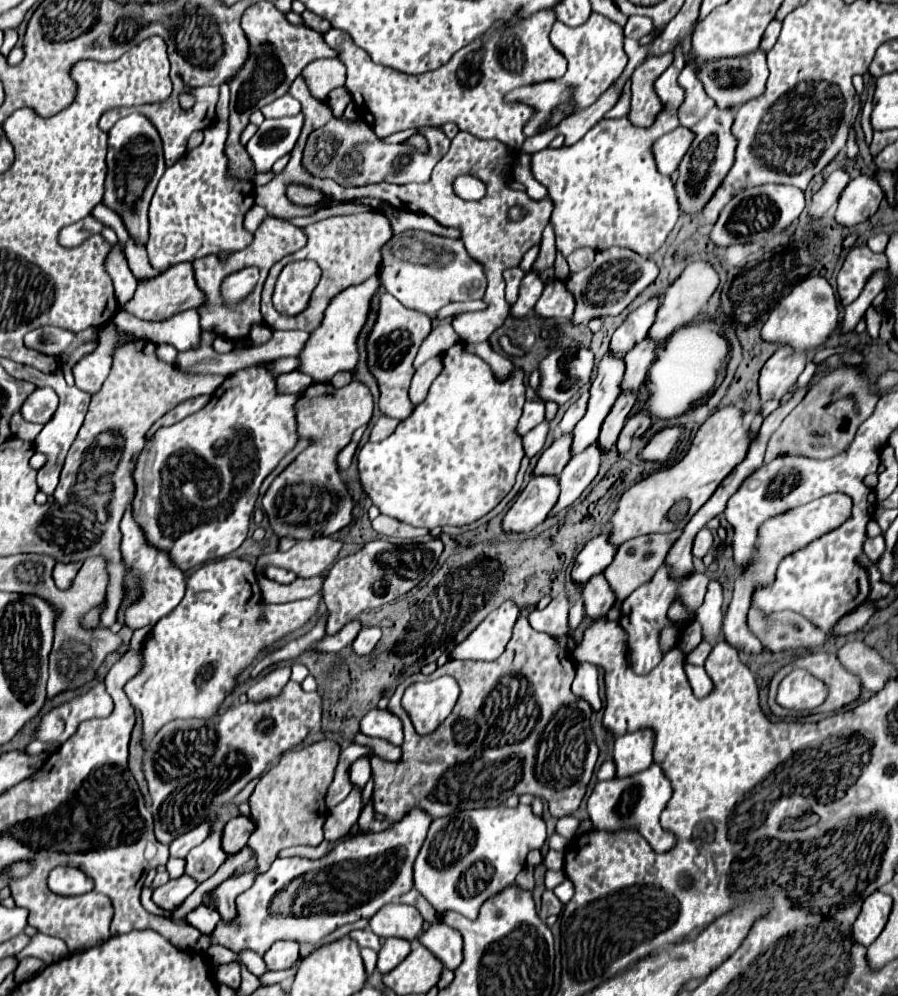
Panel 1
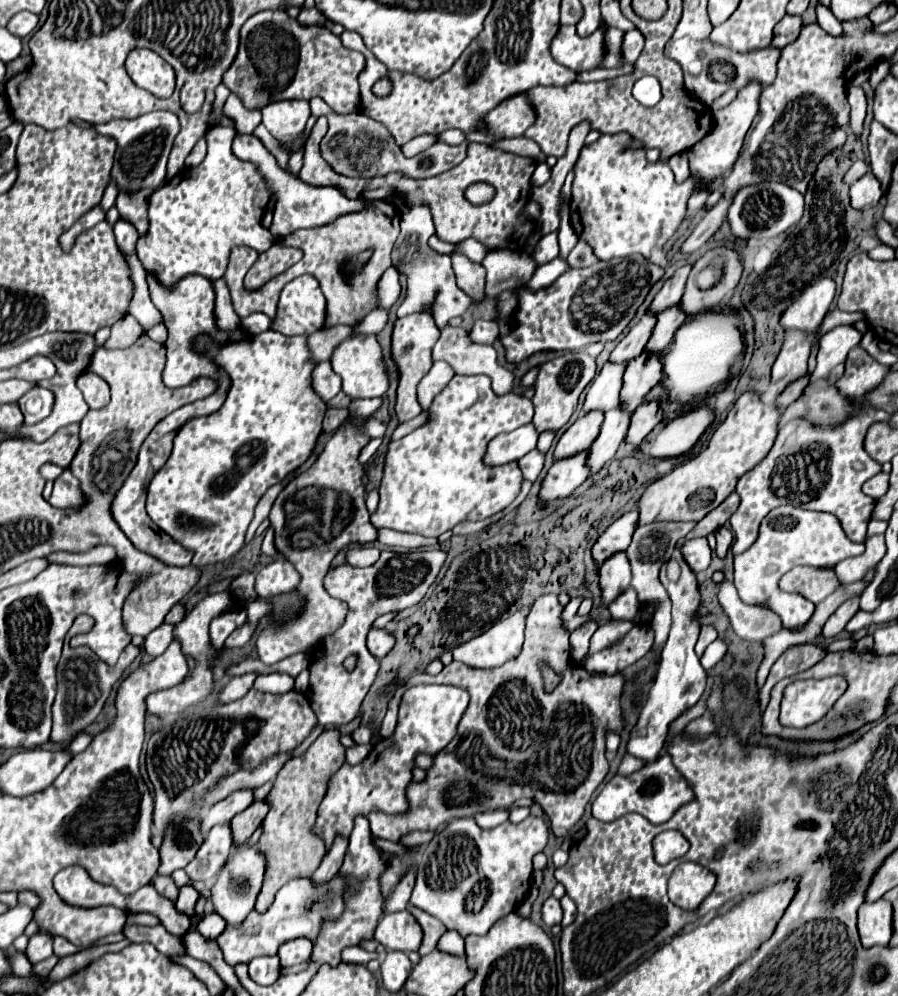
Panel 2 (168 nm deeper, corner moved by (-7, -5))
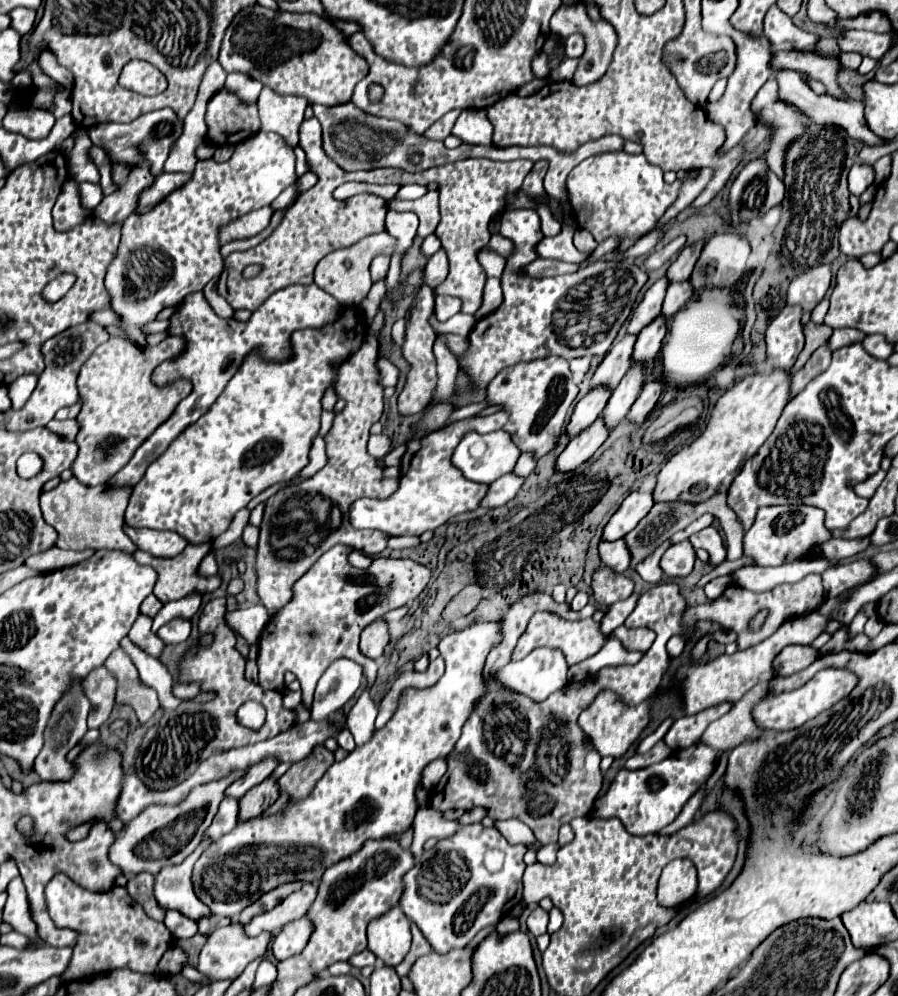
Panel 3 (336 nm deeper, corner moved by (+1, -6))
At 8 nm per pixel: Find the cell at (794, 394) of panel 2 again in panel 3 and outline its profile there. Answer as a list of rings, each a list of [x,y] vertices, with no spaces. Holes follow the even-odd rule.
[[[810,321],[810,323],[804,327],[804,335],[806,335],[806,345],[804,345],[802,353],[798,355],[798,359],[796,359],[796,363],[794,363],[794,367],[792,367],[790,373],[800,371],[800,369],[804,367],[804,363],[810,359],[810,355],[812,355],[820,345],[824,345],[824,341],[828,341],[828,337],[832,335],[832,327],[828,327],[828,325],[814,325],[814,323]]]

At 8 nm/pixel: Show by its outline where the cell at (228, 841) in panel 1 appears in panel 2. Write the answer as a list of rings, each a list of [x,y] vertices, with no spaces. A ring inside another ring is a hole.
[[[254,800],[244,812],[236,814],[230,822],[230,828],[232,828],[232,834],[234,834],[234,842],[236,844],[244,844],[252,832],[262,824],[262,820],[266,818],[270,810],[270,804],[268,800]]]

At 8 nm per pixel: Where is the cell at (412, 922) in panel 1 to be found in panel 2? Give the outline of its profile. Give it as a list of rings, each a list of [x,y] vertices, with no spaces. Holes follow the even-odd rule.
[[[392,912],[382,916],[374,940],[378,940],[386,950],[400,950],[400,952],[414,952],[420,948],[422,942],[422,928],[416,918],[408,912]]]

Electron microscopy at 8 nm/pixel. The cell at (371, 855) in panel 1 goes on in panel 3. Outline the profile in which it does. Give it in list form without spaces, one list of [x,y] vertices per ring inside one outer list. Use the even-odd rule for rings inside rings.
[[[234,921],[226,927],[216,927],[210,935],[208,941],[200,953],[200,963],[198,969],[208,975],[210,979],[236,979],[250,961],[254,961],[256,957],[262,957],[270,945],[270,941],[274,939],[274,933],[260,933],[256,937],[248,937],[244,933],[244,925]]]

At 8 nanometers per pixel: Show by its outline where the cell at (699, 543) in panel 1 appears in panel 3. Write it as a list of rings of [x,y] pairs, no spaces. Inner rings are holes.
[[[682,541],[676,545],[670,545],[670,549],[662,555],[660,567],[670,577],[686,577],[692,573],[696,561],[696,551],[692,549],[690,541]]]

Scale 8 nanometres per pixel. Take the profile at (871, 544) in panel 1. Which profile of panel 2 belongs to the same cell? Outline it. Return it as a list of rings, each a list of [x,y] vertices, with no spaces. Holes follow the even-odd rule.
[[[778,506],[774,510],[770,510],[766,514],[766,518],[760,524],[760,534],[758,540],[742,554],[738,554],[734,558],[734,586],[738,590],[738,596],[742,598],[744,604],[768,604],[782,620],[784,628],[800,628],[810,620],[815,605],[806,600],[799,594],[790,594],[780,592],[778,588],[778,580],[780,576],[784,576],[784,572],[790,570],[790,564],[794,566],[816,566],[816,568],[834,568],[838,562],[842,562],[844,558],[850,556],[858,556],[864,552],[864,543],[852,542],[840,522],[836,520],[836,516],[828,514],[828,512],[810,512],[810,510],[802,510],[802,508],[794,508],[794,506]]]

